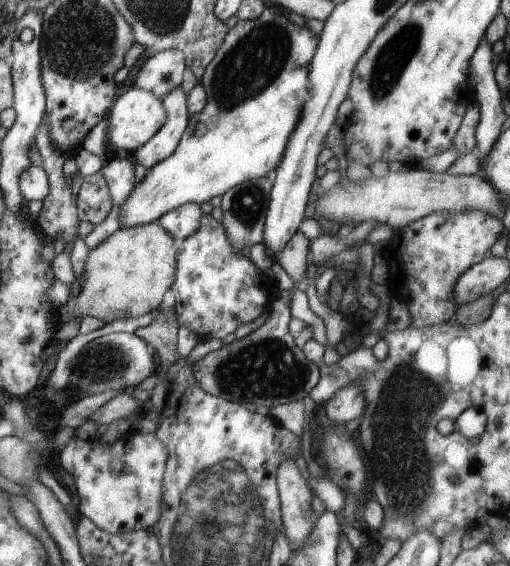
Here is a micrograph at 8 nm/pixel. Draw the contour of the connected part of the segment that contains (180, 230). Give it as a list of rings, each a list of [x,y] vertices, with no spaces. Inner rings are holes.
[[[185,203],[161,216],[157,222],[180,243],[197,232],[202,214],[199,203]]]

